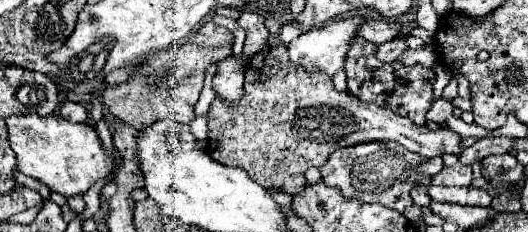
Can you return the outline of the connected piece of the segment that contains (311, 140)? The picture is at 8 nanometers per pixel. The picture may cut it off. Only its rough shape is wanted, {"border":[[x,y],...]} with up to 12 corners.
{"border":[[275,38],[243,100],[211,104],[207,152],[265,188],[353,144],[461,154],[457,132],[337,92]]}

